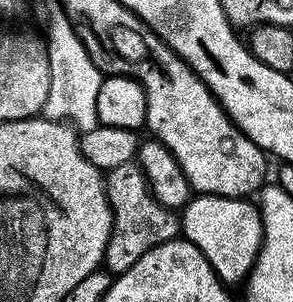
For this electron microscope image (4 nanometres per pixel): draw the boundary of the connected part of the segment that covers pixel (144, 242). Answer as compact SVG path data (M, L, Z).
M139 162L107 168L104 187L108 191L108 204L112 206L112 232L103 262L109 272L130 269L138 257L181 234L182 223L177 212L157 201Z

